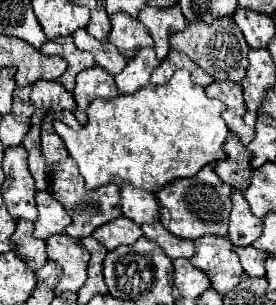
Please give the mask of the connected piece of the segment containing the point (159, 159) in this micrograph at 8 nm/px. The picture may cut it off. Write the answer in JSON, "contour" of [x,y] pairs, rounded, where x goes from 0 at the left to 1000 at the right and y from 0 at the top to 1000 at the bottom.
{"contour":[[[641,233],[612,272],[562,285],[533,279],[475,311],[424,311],[417,325],[337,325],[322,338],[322,403],[286,430],[199,397],[199,436],[236,462],[250,508],[279,528],[286,567],[308,587],[308,613],[351,620],[373,607],[482,607],[547,633],[569,633],[598,600],[627,587],[699,580],[728,548],[815,521],[808,469],[830,443],[822,403],[808,397],[815,338],[786,325],[750,325],[736,285],[707,279],[685,233]]]}

